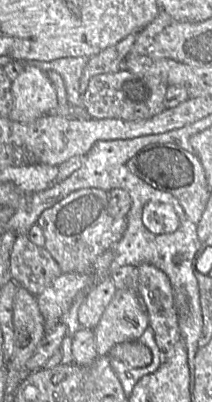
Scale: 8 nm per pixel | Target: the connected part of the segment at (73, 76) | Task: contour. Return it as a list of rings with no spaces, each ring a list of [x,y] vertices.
[[[65,57],[52,61],[20,61],[23,65],[32,65],[43,72],[54,71],[58,73],[66,88],[67,103],[71,106],[81,106],[80,79],[84,67],[88,62],[87,57]]]

